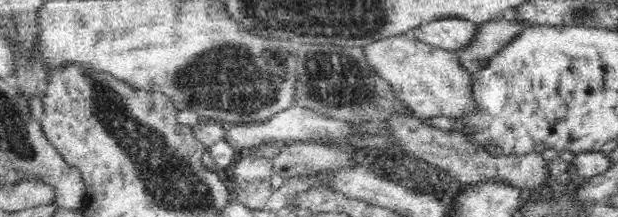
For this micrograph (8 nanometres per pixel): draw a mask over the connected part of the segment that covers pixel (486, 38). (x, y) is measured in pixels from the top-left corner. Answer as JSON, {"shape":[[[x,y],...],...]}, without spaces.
{"shape":[[[510,16],[482,23],[472,45],[458,52],[462,66],[472,73],[488,67],[490,59],[498,55],[506,45],[510,45],[518,35],[533,27],[532,22],[512,19]]]}

